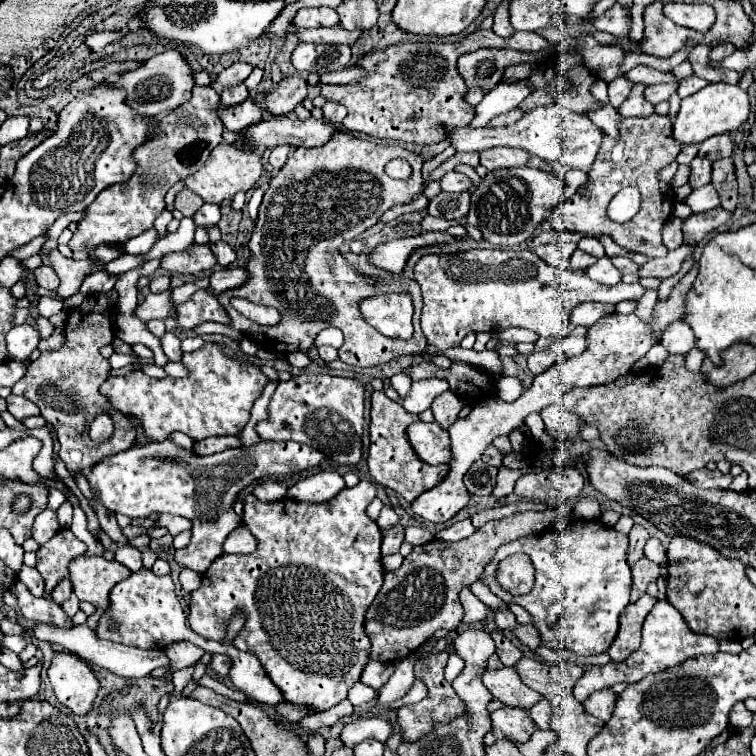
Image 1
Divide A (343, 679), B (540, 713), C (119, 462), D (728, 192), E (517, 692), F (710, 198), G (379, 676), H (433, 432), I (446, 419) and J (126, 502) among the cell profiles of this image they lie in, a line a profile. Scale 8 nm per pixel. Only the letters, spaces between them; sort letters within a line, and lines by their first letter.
A
B
C J
D
E
F
G
H
I

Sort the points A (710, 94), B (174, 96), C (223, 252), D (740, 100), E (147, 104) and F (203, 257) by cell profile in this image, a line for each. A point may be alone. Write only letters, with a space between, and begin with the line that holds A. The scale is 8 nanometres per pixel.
A D
B E
C
F

